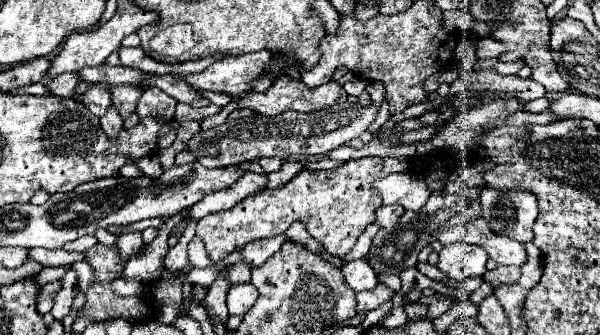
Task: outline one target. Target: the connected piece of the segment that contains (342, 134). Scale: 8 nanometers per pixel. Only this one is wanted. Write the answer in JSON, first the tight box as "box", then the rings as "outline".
{"box":[185,102,379,168],"outline":[[[371,102],[369,106],[361,104],[335,104],[327,110],[317,112],[293,112],[287,110],[279,116],[267,118],[263,114],[253,114],[251,118],[239,118],[239,120],[227,120],[221,126],[199,130],[193,138],[187,140],[185,150],[195,156],[197,162],[201,162],[207,168],[225,168],[235,166],[247,160],[255,160],[261,156],[277,156],[287,158],[291,154],[327,154],[345,142],[361,136],[377,118],[379,104]]]}

